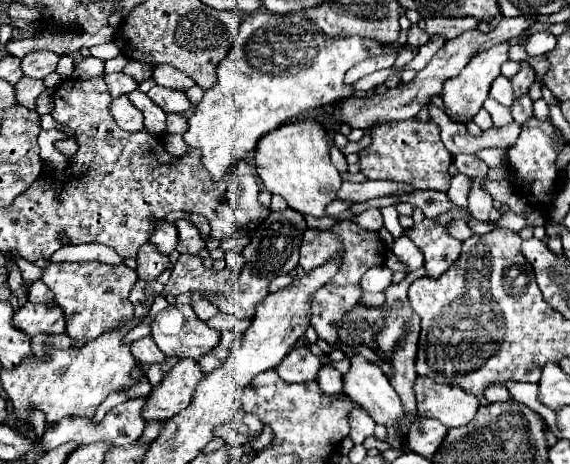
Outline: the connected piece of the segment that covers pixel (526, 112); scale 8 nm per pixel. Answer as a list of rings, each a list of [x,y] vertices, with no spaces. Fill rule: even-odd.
[[[523,96],[521,102],[517,102],[515,106],[511,106],[511,114],[513,114],[513,118],[515,118],[517,124],[527,122],[533,116],[533,102],[531,102],[531,98]]]

